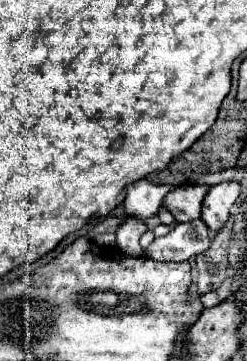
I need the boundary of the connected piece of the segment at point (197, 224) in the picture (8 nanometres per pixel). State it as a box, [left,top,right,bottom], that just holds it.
[144,219,210,261]

